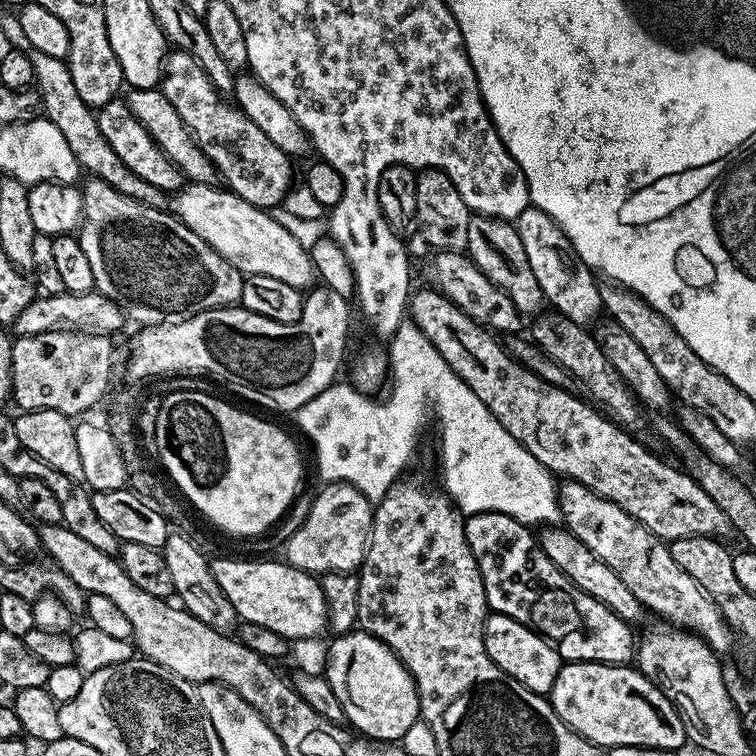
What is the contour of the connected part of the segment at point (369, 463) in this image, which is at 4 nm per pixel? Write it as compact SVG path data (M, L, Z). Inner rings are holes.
M405 322L400 325L400 329L396 331L394 337L396 343L396 360L390 364L390 384L392 380L392 389L388 392L384 404L375 404L375 399L369 398L365 393L356 391L348 382L337 382L329 386L326 390L322 390L322 394L318 394L310 402L306 402L294 413L294 420L300 423L300 428L306 435L312 439L312 448L316 451L316 468L320 471L321 481L339 482L341 484L349 484L354 486L360 492L361 496L369 502L379 502L385 494L392 489L393 484L405 475L404 467L412 460L412 455L416 452L416 439L420 436L420 431L424 428L424 411L427 410L428 404L436 411L436 416L440 419L440 472L444 475L443 491L449 500L456 505L461 513L471 514L473 512L501 512L507 516L514 517L515 520L529 526L552 526L560 520L560 501L558 499L558 486L554 481L553 473L542 466L542 462L538 462L538 458L534 458L534 454L530 454L530 450L526 450L518 443L515 438L508 433L502 426L502 422L492 419L490 410L482 402L482 398L478 398L474 394L474 390L470 390L470 386L466 386L466 382L462 382L462 378L458 378L458 374L454 374L454 370L450 370L450 366L446 366L446 358L442 358L442 354L438 354L438 350L434 350L434 346L430 346L430 342L424 334L416 329L415 324Z

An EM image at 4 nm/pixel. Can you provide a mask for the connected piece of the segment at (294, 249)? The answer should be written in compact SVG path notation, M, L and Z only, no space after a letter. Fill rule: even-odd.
M189 183L187 187L185 192L175 193L177 194L175 215L181 224L185 224L190 231L198 234L198 238L202 238L202 242L206 242L209 248L213 248L222 258L226 258L226 262L233 264L245 277L278 278L278 282L286 282L286 286L294 286L301 290L313 287L314 269L309 249L300 247L292 238L292 234L274 220L271 211L246 202L220 186Z

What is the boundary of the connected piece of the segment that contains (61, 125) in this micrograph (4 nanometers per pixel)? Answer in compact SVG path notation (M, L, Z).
M33 50L29 51L27 55L32 63L34 91L40 97L43 119L58 126L58 130L62 133L62 138L66 138L70 150L74 150L74 158L78 158L81 169L89 177L114 186L114 190L118 190L138 202L149 204L151 208L163 209L165 193L161 189L150 186L150 182L142 182L142 178L138 178L138 174L130 171L126 162L122 162L122 158L118 158L118 154L114 154L114 150L110 150L110 144L102 138L102 132L98 130L96 122L96 112L89 108L86 102L82 102L82 98L79 97L78 90L74 87L74 78L70 78L67 63L58 57L48 57L46 54Z

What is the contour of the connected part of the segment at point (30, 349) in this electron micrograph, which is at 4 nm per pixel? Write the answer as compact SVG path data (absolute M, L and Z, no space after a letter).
M46 332L34 334L33 336L22 336L12 340L12 394L11 403L17 404L17 409L33 412L34 410L58 410L63 416L76 418L79 412L84 412L87 408L92 408L100 399L105 399L104 391L108 388L108 375L112 372L112 348L103 336L88 335L82 332Z

